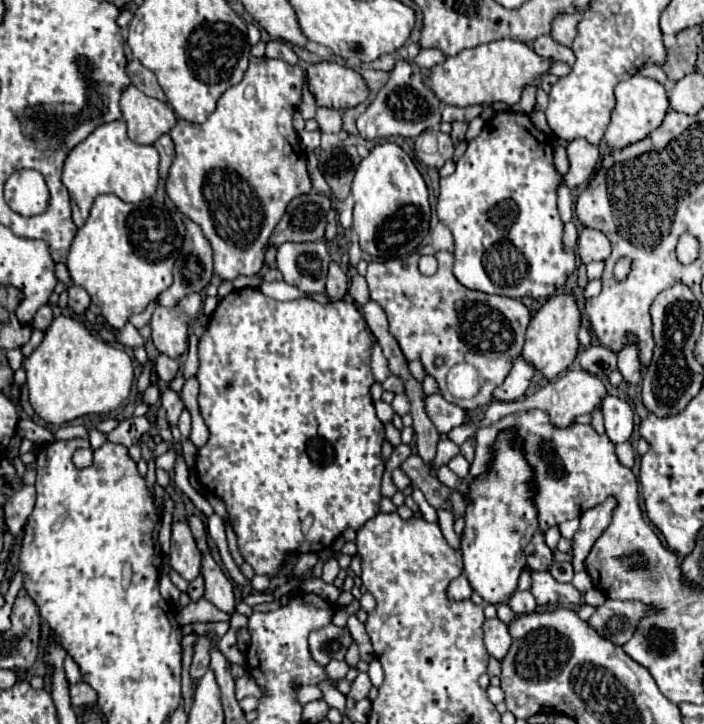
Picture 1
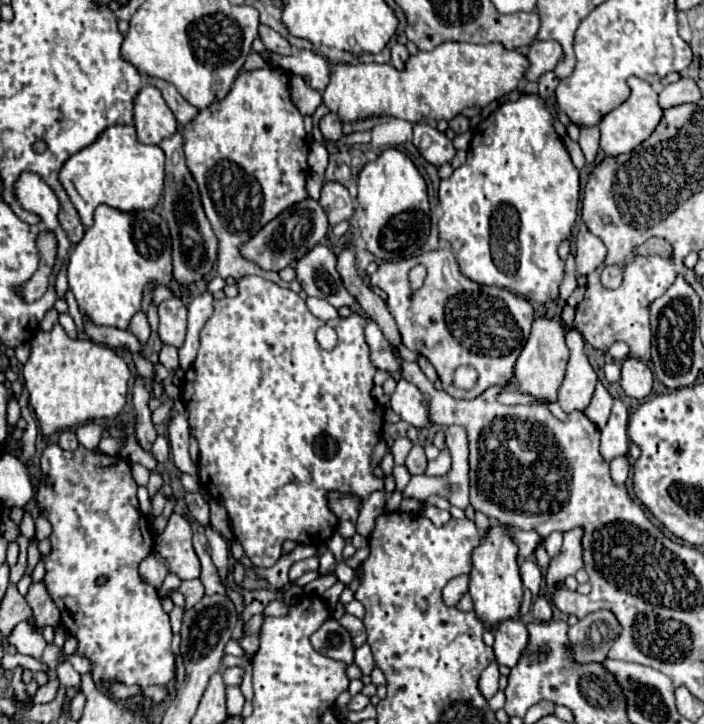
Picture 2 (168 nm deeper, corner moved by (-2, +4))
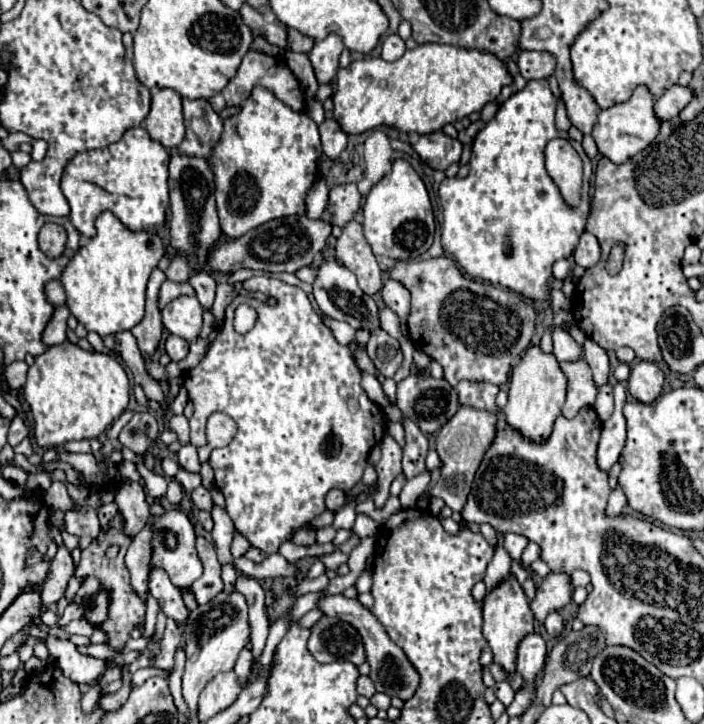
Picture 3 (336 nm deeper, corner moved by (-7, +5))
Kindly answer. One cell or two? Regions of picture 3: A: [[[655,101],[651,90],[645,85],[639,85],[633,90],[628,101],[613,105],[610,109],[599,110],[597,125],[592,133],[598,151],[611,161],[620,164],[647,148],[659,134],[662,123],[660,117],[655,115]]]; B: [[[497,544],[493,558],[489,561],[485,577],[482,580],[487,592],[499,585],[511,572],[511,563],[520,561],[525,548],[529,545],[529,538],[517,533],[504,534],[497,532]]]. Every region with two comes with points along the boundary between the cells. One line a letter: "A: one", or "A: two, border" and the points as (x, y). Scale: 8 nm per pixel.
A: one
B: two, border (504, 534), (503, 546), (513, 560)

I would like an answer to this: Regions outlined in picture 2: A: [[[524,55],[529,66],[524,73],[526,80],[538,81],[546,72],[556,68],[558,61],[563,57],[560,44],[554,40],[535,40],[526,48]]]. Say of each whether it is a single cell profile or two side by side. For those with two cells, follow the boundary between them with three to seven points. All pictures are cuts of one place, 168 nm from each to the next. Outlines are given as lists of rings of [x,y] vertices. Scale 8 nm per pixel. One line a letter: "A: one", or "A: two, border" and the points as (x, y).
A: one

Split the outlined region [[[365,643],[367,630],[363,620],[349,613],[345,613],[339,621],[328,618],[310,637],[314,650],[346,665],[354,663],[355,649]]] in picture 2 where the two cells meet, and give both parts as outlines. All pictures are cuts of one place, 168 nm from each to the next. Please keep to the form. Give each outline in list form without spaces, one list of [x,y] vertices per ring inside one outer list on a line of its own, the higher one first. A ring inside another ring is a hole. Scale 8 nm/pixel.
[[[345,613],[339,620],[340,625],[348,630],[354,647],[361,647],[363,644],[367,643],[367,630],[364,627],[363,620],[358,619],[355,615]]]
[[[330,617],[310,637],[310,644],[314,650],[323,656],[344,662],[346,665],[354,663],[355,649],[353,640],[346,628],[338,620]]]

